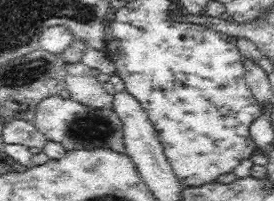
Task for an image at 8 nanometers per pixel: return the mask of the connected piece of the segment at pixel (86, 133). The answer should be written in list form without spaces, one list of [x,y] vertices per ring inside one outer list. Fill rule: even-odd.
[[[61,95],[47,96],[39,102],[32,123],[47,140],[61,143],[68,151],[107,147],[126,153],[122,120],[112,108],[85,106],[71,98],[64,99]]]

